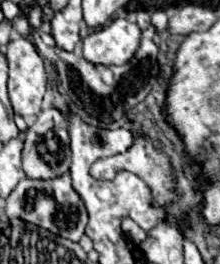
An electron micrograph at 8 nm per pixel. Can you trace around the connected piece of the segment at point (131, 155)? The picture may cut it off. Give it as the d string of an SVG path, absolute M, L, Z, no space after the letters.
M137 133L137 135L135 135L133 145L131 145L125 153L119 153L119 155L113 155L113 157L105 157L105 159L97 159L97 161L91 165L89 173L91 173L91 177L97 179L97 181L111 181L111 179L117 177L117 173L119 173L121 169L135 173L137 177L141 177L141 179L147 183L147 187L149 187L151 193L153 193L153 205L169 211L169 205L173 205L173 201L179 199L177 177L175 177L177 173L175 173L175 167L173 167L173 163L171 163L171 157L169 157L163 149L159 149L151 139L147 139L143 133Z

